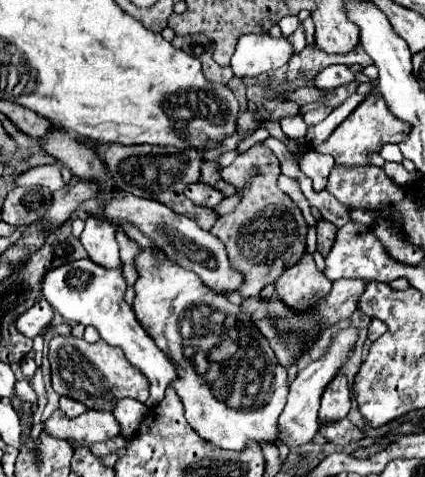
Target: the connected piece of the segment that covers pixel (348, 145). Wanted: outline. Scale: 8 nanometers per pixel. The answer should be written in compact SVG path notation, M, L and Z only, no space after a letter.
M369 94L359 106L357 110L347 116L347 120L343 120L333 134L319 144L317 148L313 148L315 152L323 152L323 154L331 154L335 158L335 164L347 166L347 168L355 168L355 166L369 166L369 158L367 154L379 152L381 146L385 144L399 144L407 134L409 134L409 126L405 122L401 122L399 118L395 118L389 108L383 104L381 94Z

